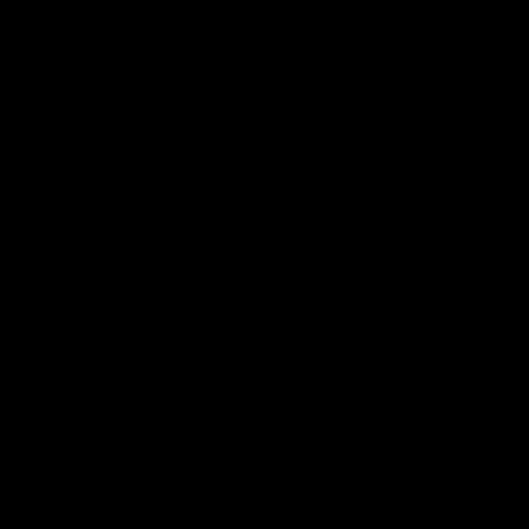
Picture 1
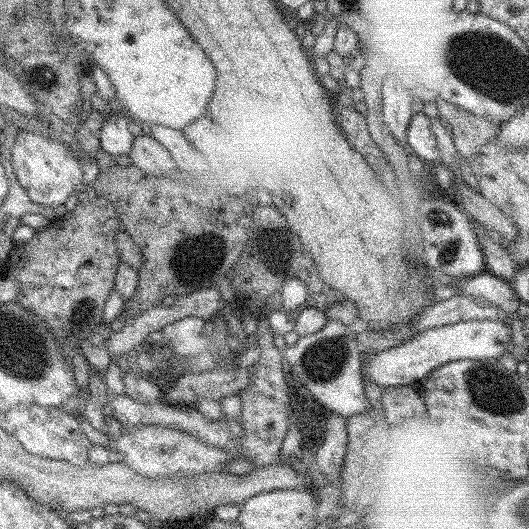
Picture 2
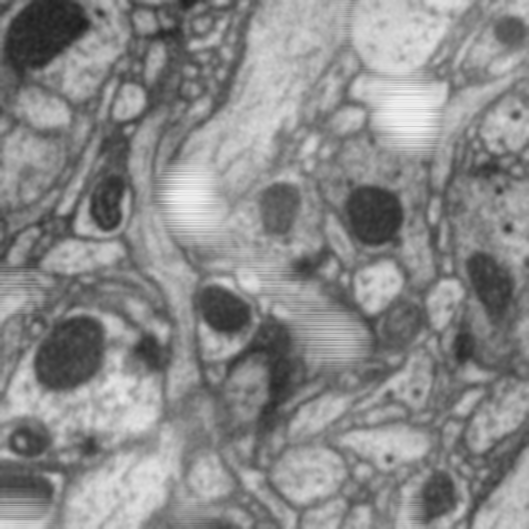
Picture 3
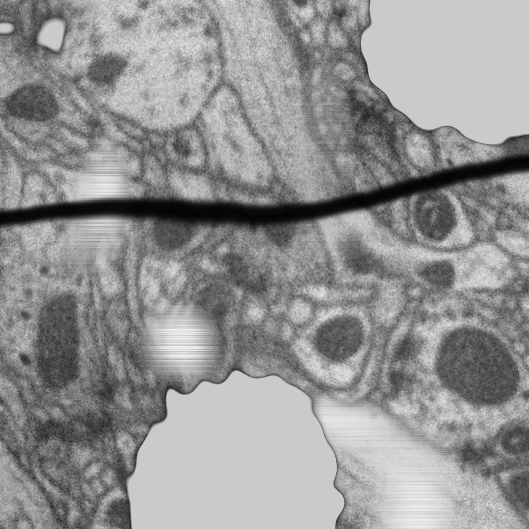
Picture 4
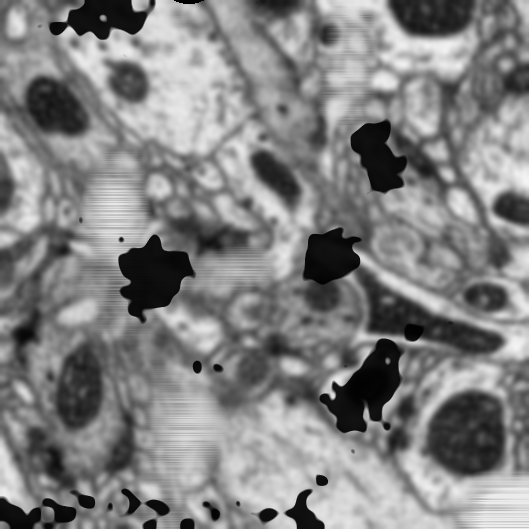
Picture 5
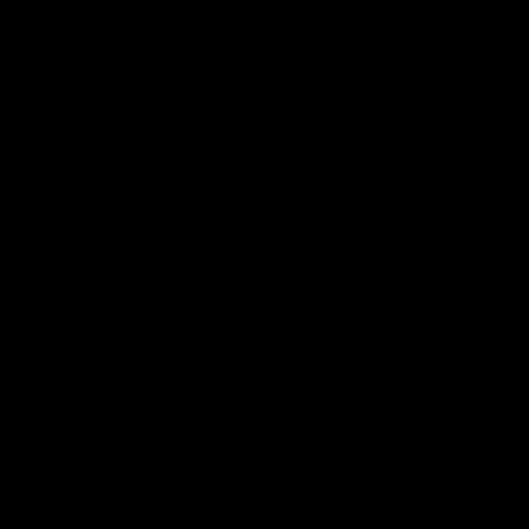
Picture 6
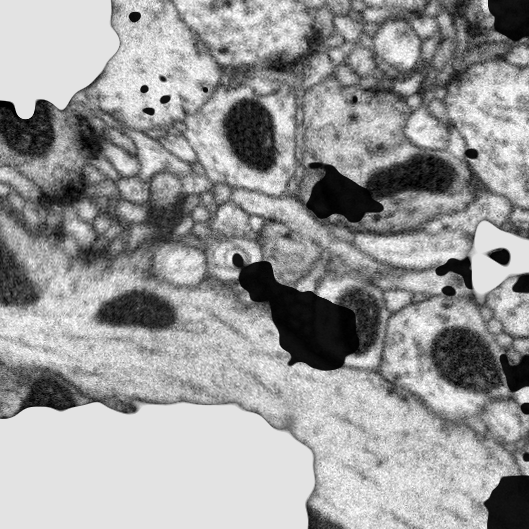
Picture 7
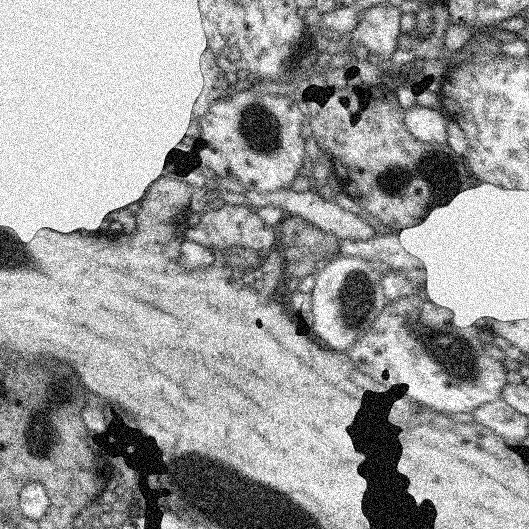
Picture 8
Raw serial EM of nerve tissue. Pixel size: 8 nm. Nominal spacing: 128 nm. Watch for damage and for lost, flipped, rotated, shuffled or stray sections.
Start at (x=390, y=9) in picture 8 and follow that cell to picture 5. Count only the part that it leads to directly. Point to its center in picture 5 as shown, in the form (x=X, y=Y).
(x=423, y=101)

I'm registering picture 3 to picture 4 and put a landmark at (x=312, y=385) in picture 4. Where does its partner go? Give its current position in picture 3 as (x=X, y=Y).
(x=240, y=352)

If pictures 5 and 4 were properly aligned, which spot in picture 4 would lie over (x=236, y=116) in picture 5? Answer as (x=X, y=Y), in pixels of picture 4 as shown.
(x=212, y=75)

